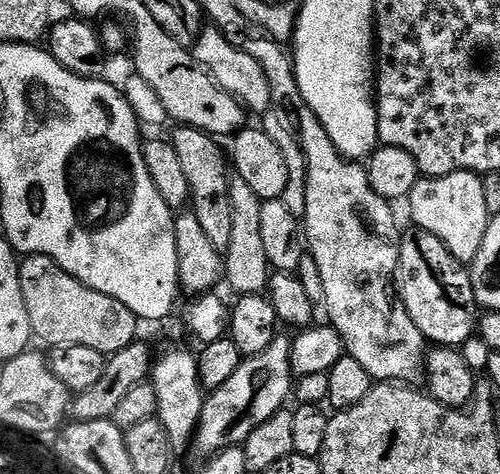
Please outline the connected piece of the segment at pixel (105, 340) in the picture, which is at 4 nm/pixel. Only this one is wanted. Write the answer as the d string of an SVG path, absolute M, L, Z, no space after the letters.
M43 253L24 256L19 262L21 295L29 315L31 332L36 338L48 341L48 346L81 345L110 355L121 351L136 340L140 322L135 313L116 297L90 289L75 278L74 273Z

